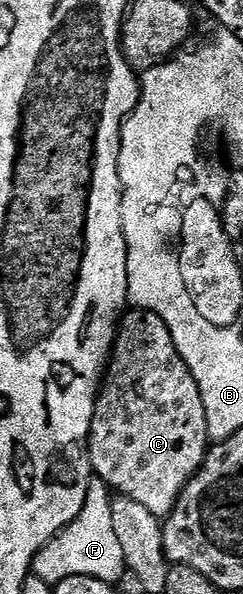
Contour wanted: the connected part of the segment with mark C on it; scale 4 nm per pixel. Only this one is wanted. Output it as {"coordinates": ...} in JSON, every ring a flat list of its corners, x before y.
{"coordinates":[[128,311,119,321,115,346,111,349,109,363,95,402,86,451,89,468,95,471,94,475,108,489,116,488,120,497,140,503,158,518,166,518,179,501,183,487,202,466,208,451,207,419,199,384,191,377,186,362,175,349,169,326,157,313]]}

